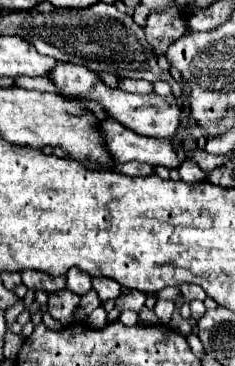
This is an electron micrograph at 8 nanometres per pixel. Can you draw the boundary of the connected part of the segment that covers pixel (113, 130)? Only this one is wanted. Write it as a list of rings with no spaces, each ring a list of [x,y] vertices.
[[[114,118],[102,122],[102,134],[110,154],[118,164],[136,160],[152,166],[164,166],[170,170],[180,168],[182,164],[172,146],[172,140],[150,140],[148,136],[138,136]]]

